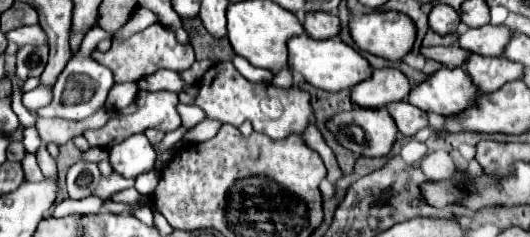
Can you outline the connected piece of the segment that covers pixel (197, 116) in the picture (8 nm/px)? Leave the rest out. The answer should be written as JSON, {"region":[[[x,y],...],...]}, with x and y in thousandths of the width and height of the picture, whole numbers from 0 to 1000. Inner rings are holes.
{"region":[[[338,435],[338,481],[342,481],[342,506],[349,523],[349,540],[342,540],[345,557],[360,549],[368,523],[375,523],[379,506],[387,506],[387,473],[379,473],[368,447],[349,447],[349,439]]]}

